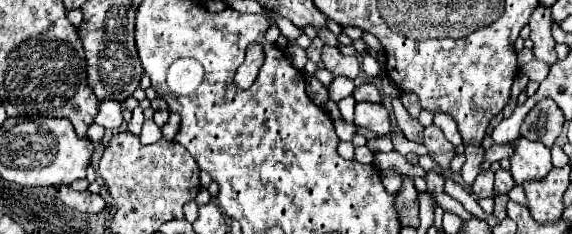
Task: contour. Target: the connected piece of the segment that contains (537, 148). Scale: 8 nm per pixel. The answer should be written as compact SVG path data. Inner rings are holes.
M519 137L513 147L515 155L511 159L511 175L517 185L543 179L553 169L549 147L545 147L543 143L533 143Z

